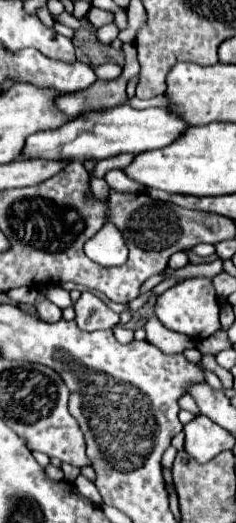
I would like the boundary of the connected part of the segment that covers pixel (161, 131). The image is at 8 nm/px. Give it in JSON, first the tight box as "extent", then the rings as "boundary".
{"extent":[24,103,190,161],"boundary":[[[128,103],[120,107],[112,107],[106,113],[92,111],[88,117],[78,117],[60,129],[38,131],[26,139],[24,159],[70,159],[70,161],[86,161],[86,159],[106,159],[120,153],[144,153],[152,149],[162,149],[174,143],[190,125],[176,113],[168,109],[132,109]]]}

